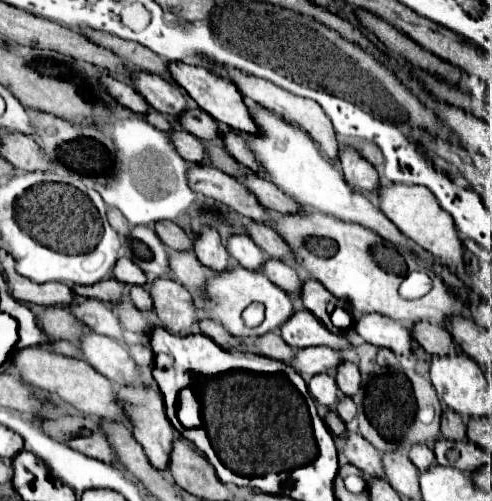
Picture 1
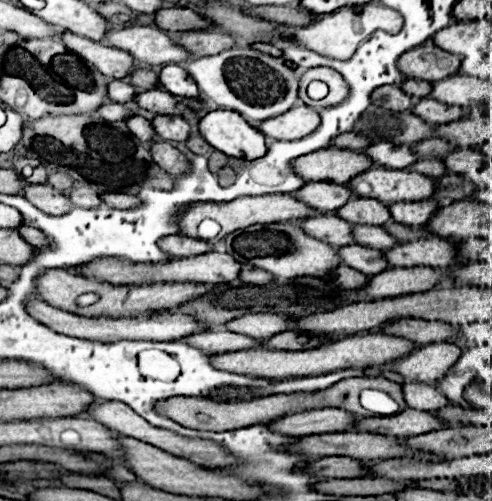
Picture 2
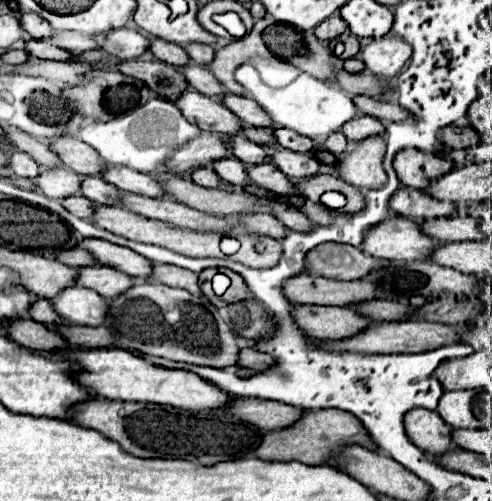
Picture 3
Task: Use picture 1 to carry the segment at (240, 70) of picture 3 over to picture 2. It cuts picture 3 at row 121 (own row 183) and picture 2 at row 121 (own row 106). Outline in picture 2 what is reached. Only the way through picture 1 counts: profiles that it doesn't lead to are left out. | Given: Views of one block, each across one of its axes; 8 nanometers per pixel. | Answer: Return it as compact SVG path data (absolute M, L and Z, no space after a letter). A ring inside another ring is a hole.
M230 48L214 56L204 56L190 62L186 70L196 80L204 100L220 110L236 110L246 118L246 122L258 126L258 122L274 118L274 114L284 114L296 106L300 74L288 68L284 58L274 58L258 50L246 54L248 50L252 48Z

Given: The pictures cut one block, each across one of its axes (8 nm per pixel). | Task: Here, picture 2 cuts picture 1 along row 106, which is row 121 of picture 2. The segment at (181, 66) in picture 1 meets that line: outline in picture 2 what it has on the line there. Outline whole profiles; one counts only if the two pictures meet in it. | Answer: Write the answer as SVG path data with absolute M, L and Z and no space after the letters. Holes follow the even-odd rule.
M214 110L198 122L204 140L226 156L254 160L266 154L264 134L250 126L238 112Z

